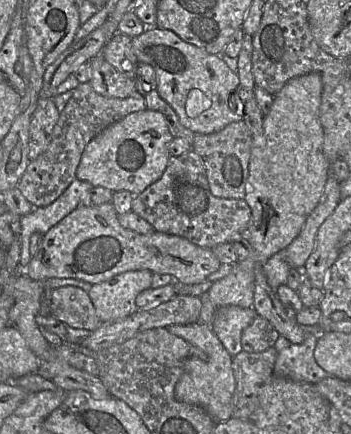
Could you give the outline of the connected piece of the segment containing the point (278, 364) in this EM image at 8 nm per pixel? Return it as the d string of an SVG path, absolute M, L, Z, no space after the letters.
M306 333L305 340L300 344L294 344L279 335L273 345L277 351L273 376L312 384L331 376L315 361L314 349L317 341L318 337L312 333Z

